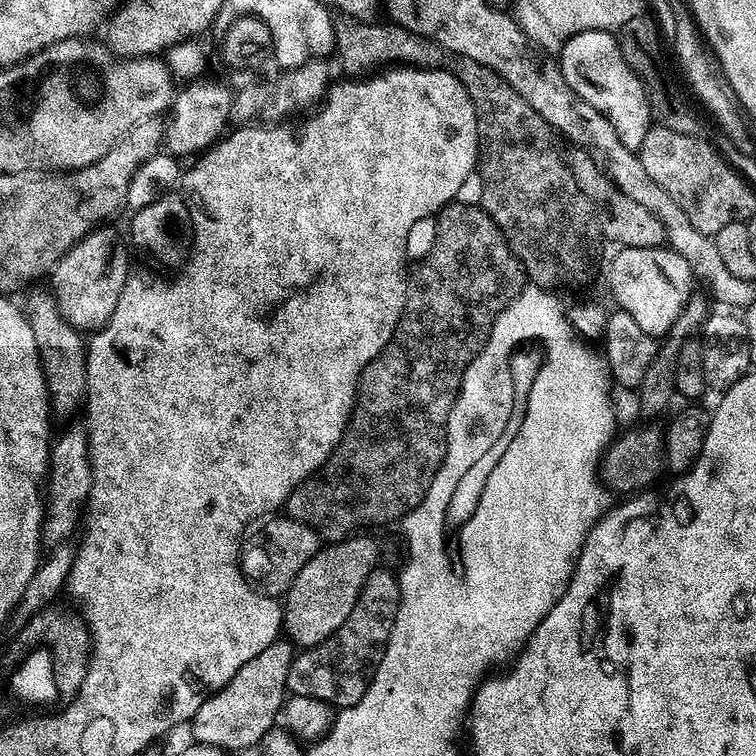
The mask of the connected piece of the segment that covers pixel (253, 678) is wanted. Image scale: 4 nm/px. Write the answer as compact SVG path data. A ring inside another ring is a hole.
M277 638L258 658L250 658L226 686L211 693L198 706L190 721L191 739L198 744L208 744L211 748L227 750L227 748L255 749L277 723L276 715L281 715L285 707L288 692L288 675L292 665L294 648L287 639Z

